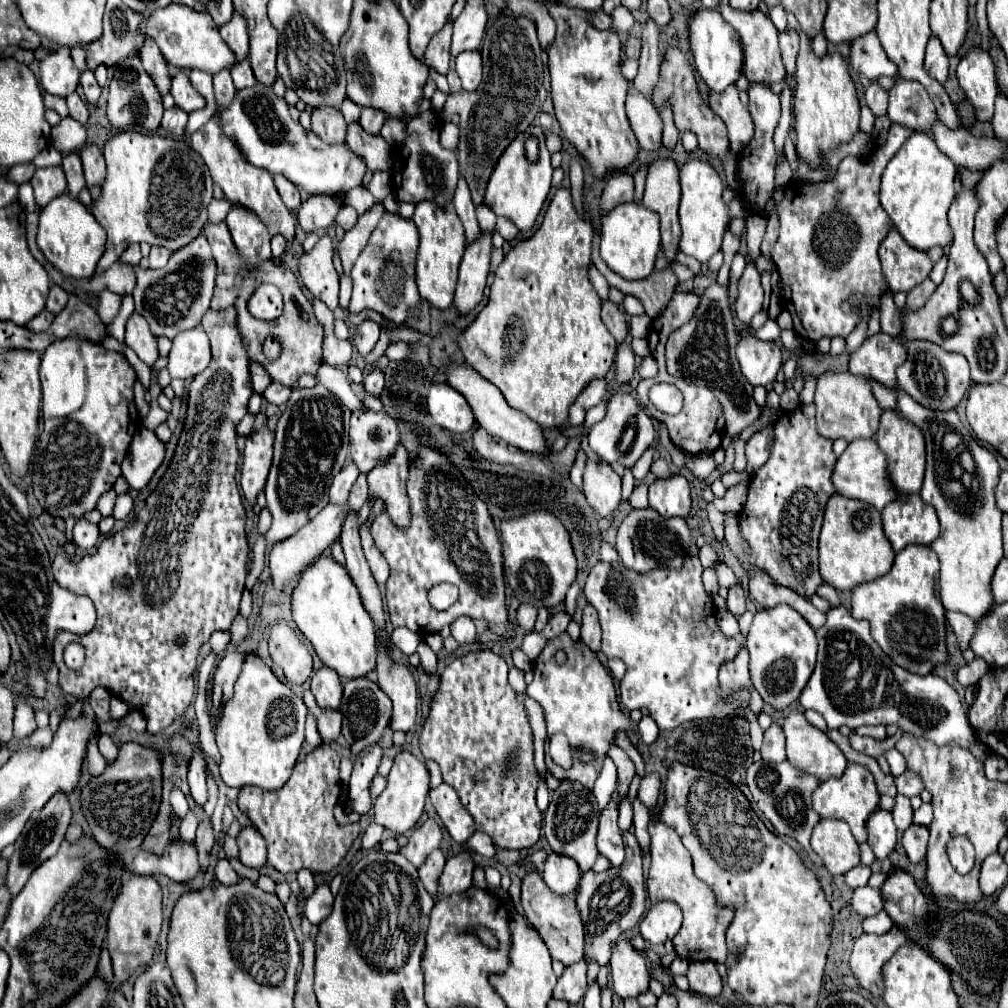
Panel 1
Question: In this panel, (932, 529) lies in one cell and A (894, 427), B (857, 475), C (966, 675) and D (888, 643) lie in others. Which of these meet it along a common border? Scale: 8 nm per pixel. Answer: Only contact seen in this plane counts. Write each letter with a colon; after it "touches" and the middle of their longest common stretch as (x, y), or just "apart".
A: touches (908, 493)
B: touches (889, 502)
C: apart
D: touches (911, 544)

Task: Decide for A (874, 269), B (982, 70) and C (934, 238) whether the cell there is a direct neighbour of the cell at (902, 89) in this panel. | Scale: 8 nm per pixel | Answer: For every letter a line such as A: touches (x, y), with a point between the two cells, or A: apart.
A: touches (903, 125)
B: apart
C: touches (922, 131)

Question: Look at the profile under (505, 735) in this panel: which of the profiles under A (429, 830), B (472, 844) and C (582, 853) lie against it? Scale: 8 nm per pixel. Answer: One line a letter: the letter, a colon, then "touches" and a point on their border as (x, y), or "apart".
A: apart
B: touches (488, 836)
C: touches (542, 825)

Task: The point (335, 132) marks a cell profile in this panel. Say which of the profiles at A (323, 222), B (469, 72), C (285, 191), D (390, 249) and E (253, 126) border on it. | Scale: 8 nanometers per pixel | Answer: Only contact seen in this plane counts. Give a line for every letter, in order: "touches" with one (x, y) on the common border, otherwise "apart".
A: apart
B: apart
C: apart
D: apart
E: touches (324, 140)

